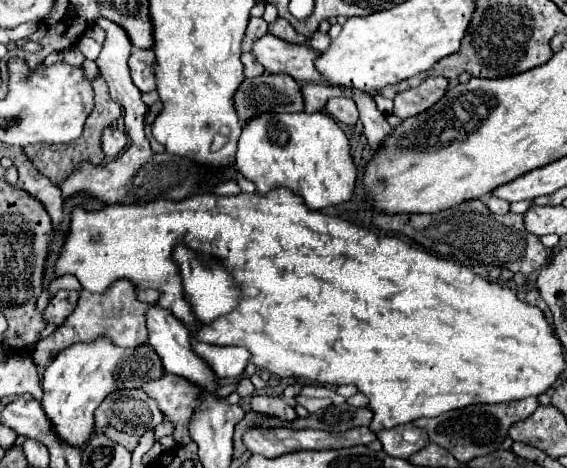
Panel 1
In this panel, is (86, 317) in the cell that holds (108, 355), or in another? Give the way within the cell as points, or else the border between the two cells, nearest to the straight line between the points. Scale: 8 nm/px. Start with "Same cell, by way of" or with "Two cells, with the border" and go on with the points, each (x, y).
Two cells, with the border (61, 352), (64, 348), (69, 348), (74, 344), (92, 343), (101, 337), (104, 337), (113, 345), (132, 350), (137, 350), (140, 346), (147, 345)

